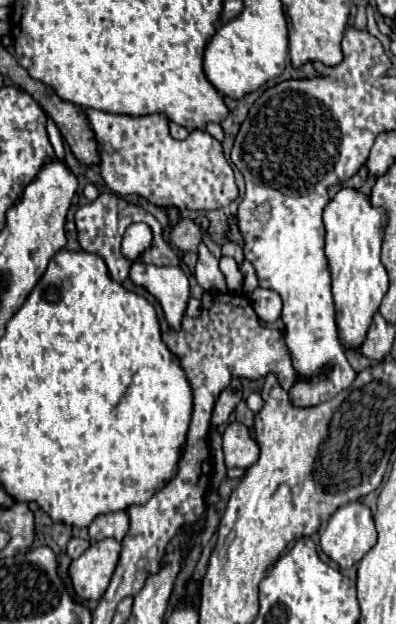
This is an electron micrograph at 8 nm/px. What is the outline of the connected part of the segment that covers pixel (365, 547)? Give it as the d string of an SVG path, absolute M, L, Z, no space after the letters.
M350 502L346 506L342 506L340 510L336 510L320 538L320 546L322 552L326 556L330 556L330 560L334 560L340 568L350 568L356 562L360 562L360 558L376 544L376 528L374 528L374 518L372 512L366 504L362 502Z

